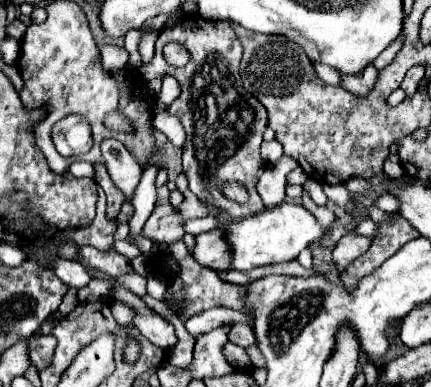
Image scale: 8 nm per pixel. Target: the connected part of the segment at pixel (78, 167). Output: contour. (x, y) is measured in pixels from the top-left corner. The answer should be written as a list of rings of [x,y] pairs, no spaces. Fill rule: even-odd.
[[[74,162],[74,164],[70,166],[70,174],[72,174],[72,176],[80,176],[80,178],[96,180],[96,174],[94,174],[94,168],[90,166],[90,162]]]

